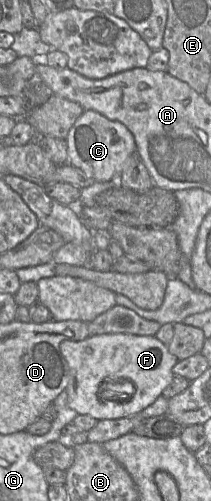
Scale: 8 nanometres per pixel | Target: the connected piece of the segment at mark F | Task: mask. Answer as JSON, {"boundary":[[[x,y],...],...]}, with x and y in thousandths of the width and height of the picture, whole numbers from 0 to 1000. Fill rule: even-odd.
{"boundary":[[[583,665],[431,669],[384,681],[313,677],[284,685],[284,701],[322,729],[308,774],[322,812],[365,826],[422,828],[464,840],[597,834],[701,812],[815,762],[815,735],[844,721],[735,671]],[[588,758],[621,760],[640,772],[621,792],[526,798],[469,790],[483,762],[559,764]]]}

